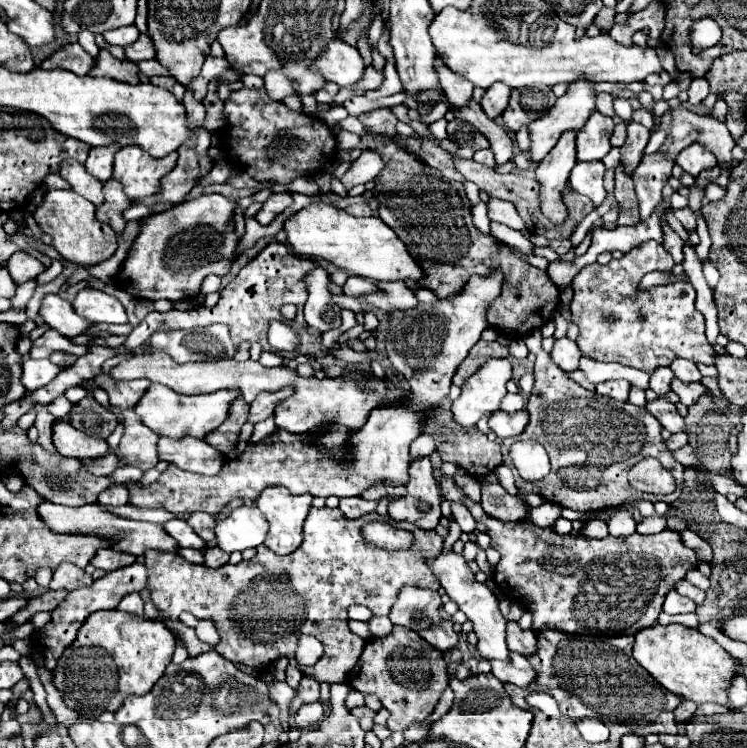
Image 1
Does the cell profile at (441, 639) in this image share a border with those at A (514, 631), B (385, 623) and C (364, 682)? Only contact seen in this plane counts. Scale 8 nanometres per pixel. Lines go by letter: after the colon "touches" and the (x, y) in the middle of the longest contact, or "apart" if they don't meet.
A: apart
B: apart
C: touches (429, 642)

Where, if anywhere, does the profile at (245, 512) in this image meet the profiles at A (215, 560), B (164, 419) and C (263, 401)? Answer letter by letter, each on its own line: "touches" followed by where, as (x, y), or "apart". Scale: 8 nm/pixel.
A: touches (223, 550)
B: apart
C: apart

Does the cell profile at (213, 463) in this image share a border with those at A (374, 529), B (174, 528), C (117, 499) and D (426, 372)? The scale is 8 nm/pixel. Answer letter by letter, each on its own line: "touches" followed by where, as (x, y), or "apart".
A: apart
B: apart
C: apart
D: touches (197, 472)

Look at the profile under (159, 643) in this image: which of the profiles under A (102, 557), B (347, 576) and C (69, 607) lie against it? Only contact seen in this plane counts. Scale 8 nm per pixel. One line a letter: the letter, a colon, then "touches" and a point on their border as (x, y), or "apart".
A: apart
B: touches (169, 630)
C: touches (82, 625)

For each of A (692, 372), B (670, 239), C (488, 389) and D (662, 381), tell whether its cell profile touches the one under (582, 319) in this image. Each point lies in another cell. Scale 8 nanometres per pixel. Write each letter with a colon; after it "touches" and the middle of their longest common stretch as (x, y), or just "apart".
A: touches (683, 358)
B: touches (668, 252)
C: apart
D: touches (659, 366)

